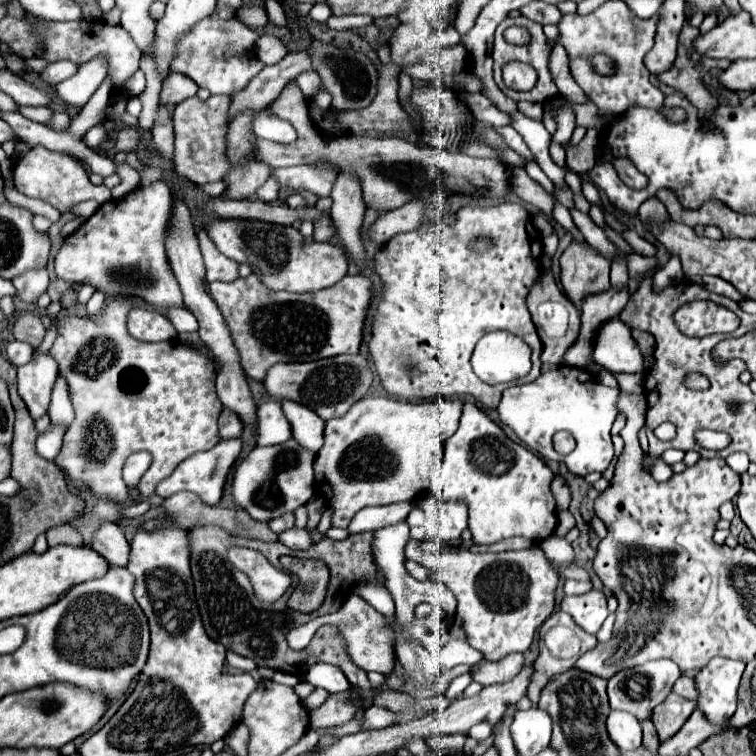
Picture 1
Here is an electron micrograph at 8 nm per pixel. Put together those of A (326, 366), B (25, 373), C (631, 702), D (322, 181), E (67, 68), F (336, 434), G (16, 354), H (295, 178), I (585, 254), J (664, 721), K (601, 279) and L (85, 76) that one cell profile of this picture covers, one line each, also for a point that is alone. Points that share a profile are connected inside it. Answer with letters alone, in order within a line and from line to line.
A
B
C
D H
E
F
G
I K
J
L

